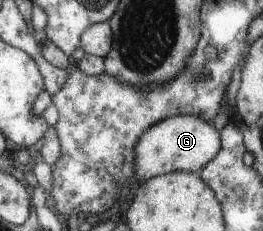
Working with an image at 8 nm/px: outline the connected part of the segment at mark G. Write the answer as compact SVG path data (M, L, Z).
M174 115L148 127L136 140L133 148L134 180L142 182L150 177L174 171L198 172L220 148L219 133L211 122L194 115Z

